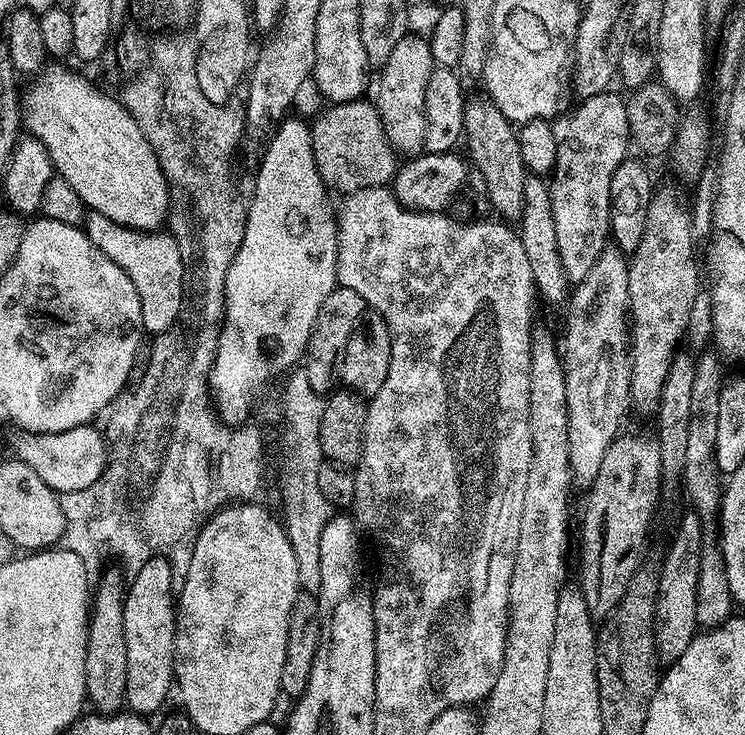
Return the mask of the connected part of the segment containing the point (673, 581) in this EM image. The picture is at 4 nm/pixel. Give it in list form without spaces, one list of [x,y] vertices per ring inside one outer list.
[[[690,508],[684,513],[664,562],[660,564],[658,598],[656,599],[656,651],[661,661],[671,662],[682,658],[686,646],[698,635],[695,606],[698,594],[698,574],[702,559],[702,523],[698,510]]]

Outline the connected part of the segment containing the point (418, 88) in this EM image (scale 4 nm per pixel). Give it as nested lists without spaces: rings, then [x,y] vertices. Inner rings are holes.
[[[405,34],[402,42],[394,46],[393,53],[379,69],[380,89],[374,95],[374,103],[384,122],[388,140],[401,157],[411,158],[425,151],[426,142],[426,86],[430,74],[438,67],[432,57],[427,39],[422,35]]]

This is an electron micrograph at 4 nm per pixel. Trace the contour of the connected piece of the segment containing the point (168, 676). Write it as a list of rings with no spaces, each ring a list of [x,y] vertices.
[[[161,554],[158,556],[151,556],[151,558],[149,558],[149,560],[147,560],[145,562],[144,565],[142,565],[141,568],[135,569],[134,575],[136,576],[133,578],[133,580],[130,580],[130,583],[127,585],[125,594],[124,594],[124,637],[126,638],[126,690],[124,691],[124,703],[125,705],[127,705],[127,707],[129,709],[131,709],[131,711],[145,717],[151,717],[151,712],[156,712],[159,713],[161,711],[161,709],[159,710],[160,707],[163,706],[164,703],[167,702],[168,700],[168,691],[171,693],[173,691],[174,688],[174,638],[176,637],[176,606],[178,603],[178,596],[177,593],[174,591],[174,584],[173,584],[173,588],[172,588],[172,564],[170,561],[167,560],[167,555]]]

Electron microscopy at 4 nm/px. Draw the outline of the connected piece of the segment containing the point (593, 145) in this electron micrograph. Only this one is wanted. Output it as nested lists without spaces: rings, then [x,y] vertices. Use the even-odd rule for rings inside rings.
[[[605,90],[594,94],[593,96],[583,97],[579,101],[581,104],[577,106],[576,113],[572,116],[572,121],[568,124],[568,133],[563,133],[560,145],[558,146],[558,154],[556,155],[556,166],[554,173],[550,178],[550,187],[552,190],[552,205],[554,206],[554,231],[558,233],[558,254],[562,254],[562,266],[566,270],[569,281],[579,282],[586,278],[586,274],[590,274],[590,270],[594,270],[594,264],[598,262],[604,249],[610,244],[610,229],[612,227],[612,207],[610,206],[610,182],[614,179],[614,172],[618,170],[618,166],[629,155],[630,149],[630,133],[628,131],[628,105],[625,97],[619,96],[616,90]]]

